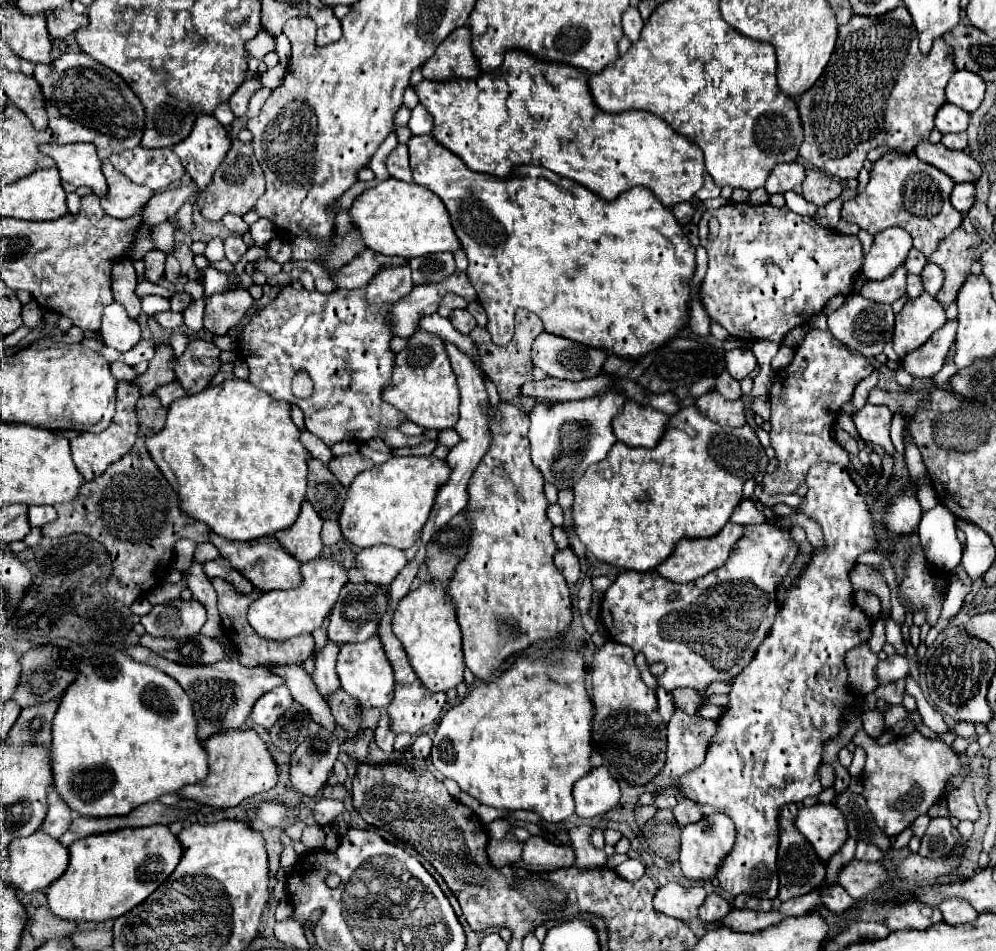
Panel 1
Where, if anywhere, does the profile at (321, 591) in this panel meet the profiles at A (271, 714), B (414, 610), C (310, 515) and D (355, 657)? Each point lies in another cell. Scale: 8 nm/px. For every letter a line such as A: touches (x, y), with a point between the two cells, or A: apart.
A: apart
B: apart
C: touches (310, 560)
D: apart

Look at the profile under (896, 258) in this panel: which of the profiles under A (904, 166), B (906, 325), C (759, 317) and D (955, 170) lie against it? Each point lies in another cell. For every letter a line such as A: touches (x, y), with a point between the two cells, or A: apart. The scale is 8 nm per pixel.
A: touches (902, 229)
B: apart
C: touches (862, 264)
D: apart

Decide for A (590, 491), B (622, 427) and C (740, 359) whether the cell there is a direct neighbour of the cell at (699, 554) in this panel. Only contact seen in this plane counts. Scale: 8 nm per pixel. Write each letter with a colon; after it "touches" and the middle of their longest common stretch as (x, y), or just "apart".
A: touches (668, 556)
B: apart
C: apart

